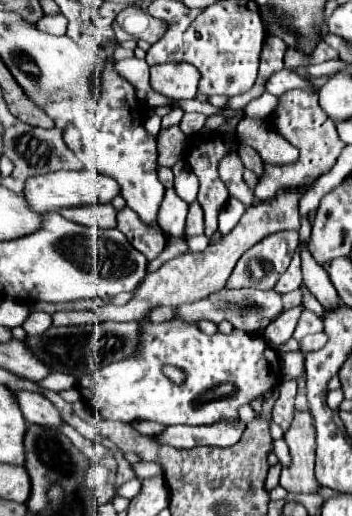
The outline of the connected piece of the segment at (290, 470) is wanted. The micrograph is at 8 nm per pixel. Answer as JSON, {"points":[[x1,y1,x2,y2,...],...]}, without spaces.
{"points":[[296,412,290,430,284,434,290,448,292,464,282,468,280,486,292,492,316,492,318,482,314,478,314,422,310,412]]}

